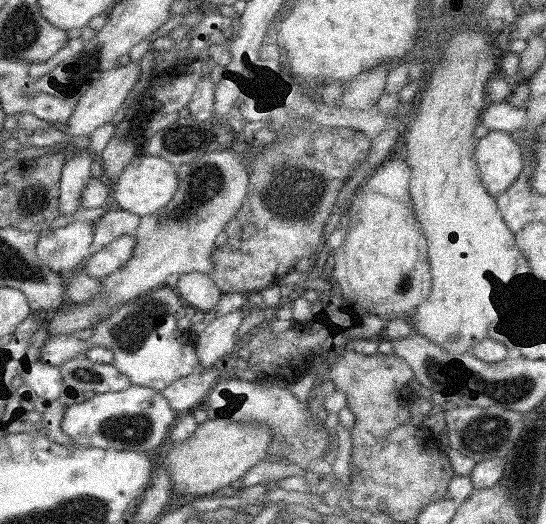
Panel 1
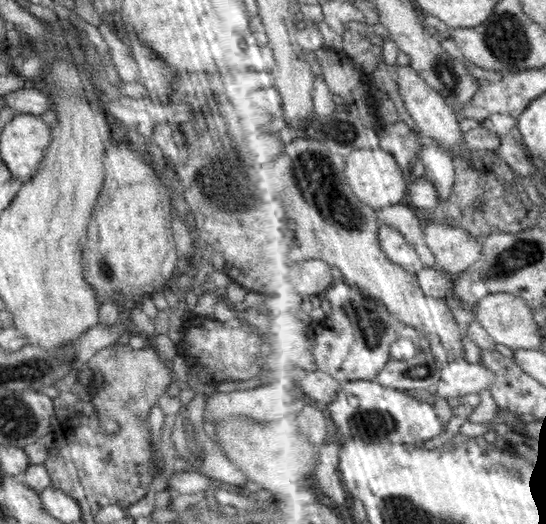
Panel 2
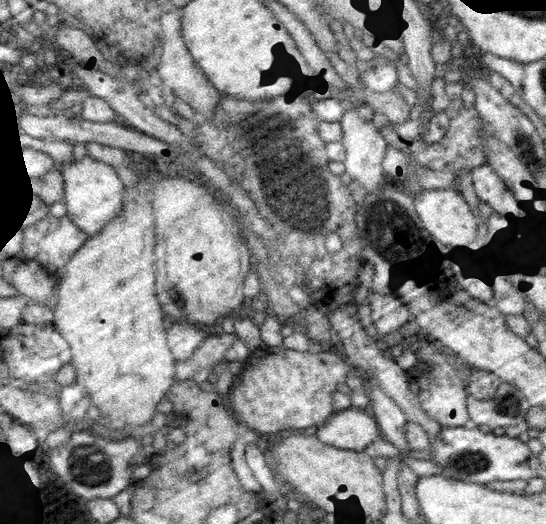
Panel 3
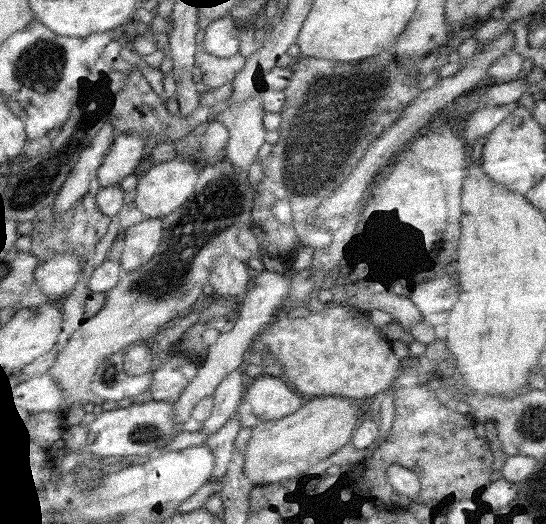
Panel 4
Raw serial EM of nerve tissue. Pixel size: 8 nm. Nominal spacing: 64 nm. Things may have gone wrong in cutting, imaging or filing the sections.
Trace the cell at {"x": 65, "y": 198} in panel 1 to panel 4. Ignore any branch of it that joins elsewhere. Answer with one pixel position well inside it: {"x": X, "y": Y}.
{"x": 125, "y": 155}

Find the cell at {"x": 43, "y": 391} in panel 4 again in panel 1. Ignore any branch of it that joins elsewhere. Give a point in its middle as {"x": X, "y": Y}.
{"x": 45, "y": 381}

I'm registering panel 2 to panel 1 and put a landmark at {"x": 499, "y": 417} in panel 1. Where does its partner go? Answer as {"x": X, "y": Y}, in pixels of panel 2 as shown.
{"x": 2, "y": 400}

